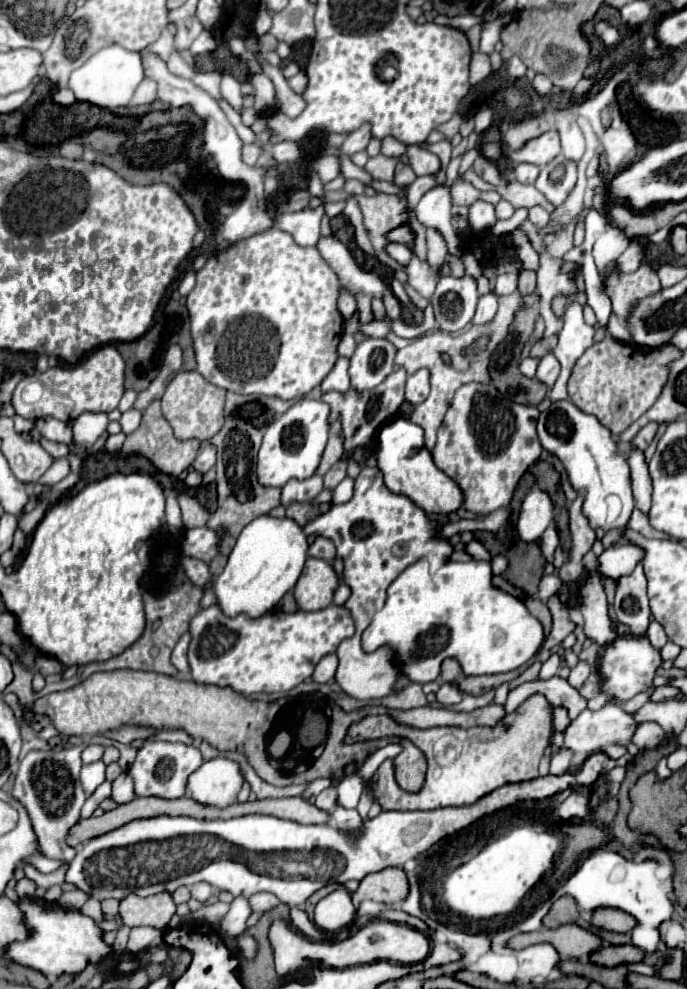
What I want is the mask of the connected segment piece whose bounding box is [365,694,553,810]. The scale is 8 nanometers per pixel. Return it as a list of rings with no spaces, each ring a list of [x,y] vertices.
[[[543,694],[529,696],[515,712],[507,714],[493,728],[429,728],[419,730],[395,724],[389,716],[369,716],[365,720],[369,738],[407,738],[427,758],[427,778],[419,792],[407,794],[395,784],[393,760],[385,760],[373,774],[369,788],[383,810],[437,810],[449,806],[469,806],[509,782],[525,782],[537,778],[539,760],[549,746],[553,734],[551,704]]]

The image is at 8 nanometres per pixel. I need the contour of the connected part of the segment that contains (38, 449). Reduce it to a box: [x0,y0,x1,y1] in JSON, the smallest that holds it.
[1,434,55,484]

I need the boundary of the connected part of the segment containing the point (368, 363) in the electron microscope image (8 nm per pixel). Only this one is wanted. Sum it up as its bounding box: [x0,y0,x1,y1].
[349,338,395,390]

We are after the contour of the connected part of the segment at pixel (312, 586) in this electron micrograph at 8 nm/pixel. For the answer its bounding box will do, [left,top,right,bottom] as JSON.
[295,558,339,610]

